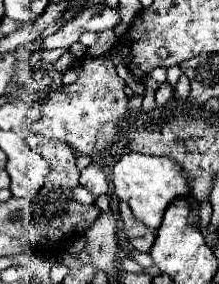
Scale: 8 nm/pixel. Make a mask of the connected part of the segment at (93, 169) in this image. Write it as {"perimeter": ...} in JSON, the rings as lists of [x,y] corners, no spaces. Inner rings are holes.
{"perimeter":[[[90,164],[88,168],[82,170],[80,174],[80,186],[88,188],[96,198],[104,196],[108,192],[108,182],[106,182],[106,174],[102,172],[102,168],[98,164]]]}

